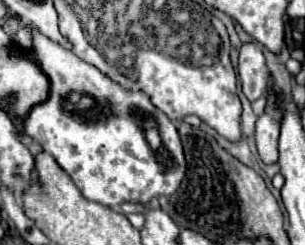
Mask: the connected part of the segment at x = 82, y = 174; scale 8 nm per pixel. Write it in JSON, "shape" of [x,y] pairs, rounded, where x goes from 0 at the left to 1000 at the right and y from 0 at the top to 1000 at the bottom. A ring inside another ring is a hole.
{"shape":[[[98,106],[98,139],[118,253],[164,327],[164,384],[144,416],[105,433],[79,482],[85,547],[184,645],[197,686],[223,702],[289,816],[387,849],[400,824],[485,833],[498,808],[570,792],[603,727],[603,620],[564,490],[531,449],[511,449],[472,376],[439,384],[367,335],[341,294],[256,237],[236,204],[144,155],[118,106]],[[230,367],[302,384],[315,416],[341,433],[354,473],[341,490],[275,490],[249,465],[210,457],[203,408],[216,408]],[[446,457],[492,465],[511,490],[531,563],[525,612],[498,612],[472,563],[472,522],[459,490],[446,490]]]}

